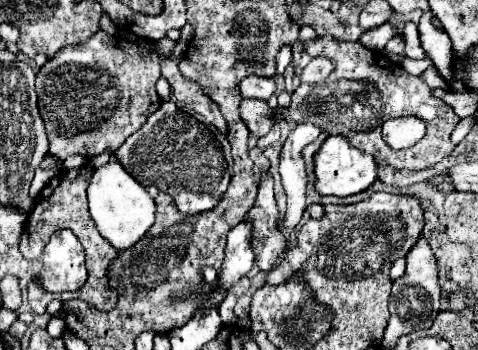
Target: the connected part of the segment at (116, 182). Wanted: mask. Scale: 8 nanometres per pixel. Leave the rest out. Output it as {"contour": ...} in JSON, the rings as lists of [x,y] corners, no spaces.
{"contour":[[[116,160],[94,170],[92,182],[88,186],[88,202],[98,232],[106,240],[110,240],[110,244],[116,250],[126,250],[134,246],[154,224],[154,212],[156,212],[154,200],[148,196],[146,188],[140,186]]]}

